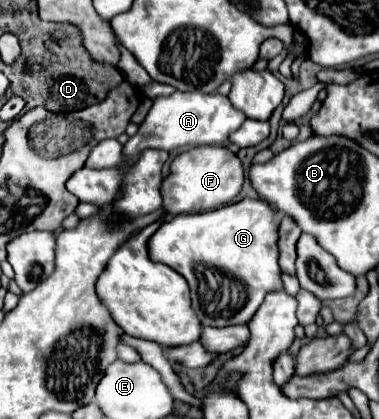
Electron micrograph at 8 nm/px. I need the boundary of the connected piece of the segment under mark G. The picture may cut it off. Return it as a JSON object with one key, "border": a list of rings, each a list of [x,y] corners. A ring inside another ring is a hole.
{"border":[[[241,199],[239,203],[225,205],[225,207],[219,207],[213,211],[193,213],[193,215],[177,215],[171,221],[165,221],[149,239],[147,249],[149,249],[149,257],[153,261],[169,265],[171,269],[175,269],[179,275],[183,275],[187,279],[189,289],[191,289],[191,305],[193,305],[199,321],[205,327],[207,325],[209,327],[227,327],[227,325],[249,323],[251,317],[255,315],[255,311],[259,309],[259,305],[263,303],[265,295],[283,289],[281,271],[277,265],[277,259],[279,259],[279,247],[277,247],[279,233],[277,233],[277,229],[279,229],[277,211],[269,203],[265,203],[261,199]],[[207,277],[215,277],[213,281],[219,283],[219,289],[213,291],[213,295],[211,295],[211,289],[209,289],[209,293],[205,291]],[[227,277],[233,279],[233,285],[239,285],[239,287],[235,287],[235,289],[239,289],[239,297],[231,299],[231,297],[217,295],[217,293],[223,293],[223,287],[225,287],[225,293],[229,293],[227,291],[227,281],[229,281]]]}

